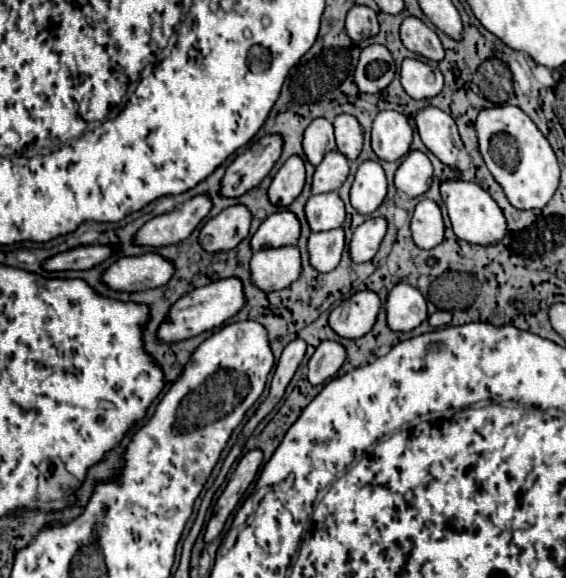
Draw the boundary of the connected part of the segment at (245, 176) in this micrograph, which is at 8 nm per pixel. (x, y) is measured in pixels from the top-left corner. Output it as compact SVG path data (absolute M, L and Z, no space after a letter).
M268 134L254 142L228 166L222 178L222 194L242 196L246 190L258 186L280 158L282 148L284 140L280 138L280 134Z

